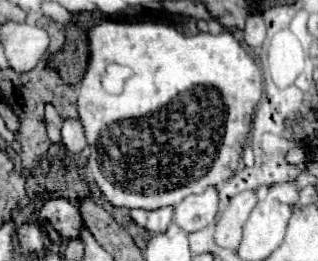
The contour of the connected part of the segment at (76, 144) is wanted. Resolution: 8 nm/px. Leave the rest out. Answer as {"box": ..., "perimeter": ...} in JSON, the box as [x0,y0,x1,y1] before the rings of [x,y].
{"box":[62,118,88,154],"perimeter":[[[78,118],[64,120],[64,126],[62,126],[62,142],[74,154],[82,152],[88,146],[86,136],[84,136],[84,128],[82,128],[82,122]]]}

